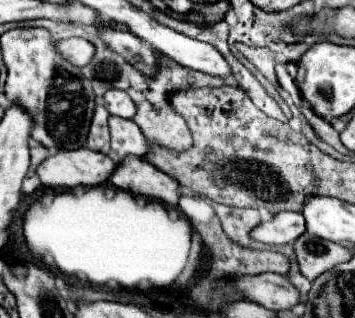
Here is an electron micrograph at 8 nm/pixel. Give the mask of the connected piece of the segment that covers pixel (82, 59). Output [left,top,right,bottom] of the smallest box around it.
[56,38,94,68]

